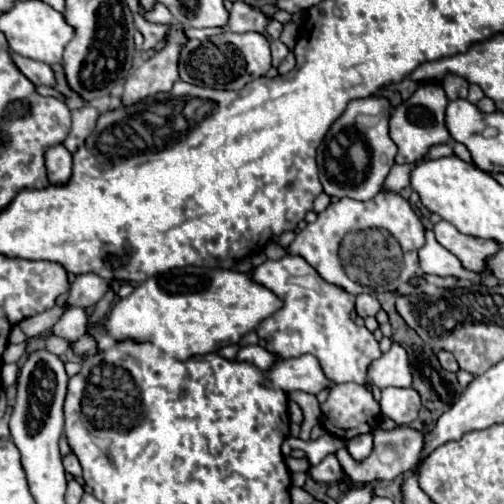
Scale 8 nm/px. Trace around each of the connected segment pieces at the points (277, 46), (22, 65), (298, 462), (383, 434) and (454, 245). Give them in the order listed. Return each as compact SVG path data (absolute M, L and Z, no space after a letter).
M272 40L270 46L272 46L272 66L278 68L278 64L288 56L290 50L288 50L280 40Z
M12 52L12 60L14 60L14 64L18 66L18 70L20 70L30 82L34 82L36 86L50 86L50 88L56 86L54 72L52 72L52 68L50 68L48 64L38 64L36 60L26 60L26 58L22 58L22 56L18 56L18 54L14 54L14 52Z
M291 456L285 458L285 464L290 472L307 472L310 467L307 458L296 459Z
M398 426L396 430L390 430L390 432L376 428L374 430L374 450L366 460L354 462L348 454L346 446L336 450L336 458L354 484L362 484L366 480L392 480L396 476L410 472L410 468L418 462L418 452L422 450L422 436L424 436L424 430L418 432L418 430L402 428L402 426Z
M440 220L434 226L434 234L436 234L436 240L444 248L448 248L462 262L466 270L472 270L472 272L484 272L488 268L488 260L502 248L502 244L496 240L466 236L444 220Z

